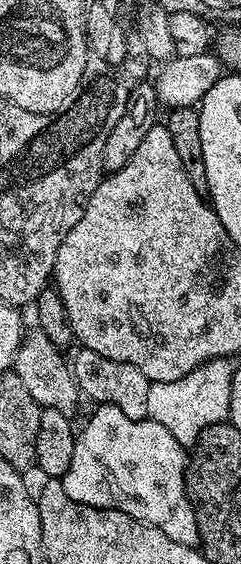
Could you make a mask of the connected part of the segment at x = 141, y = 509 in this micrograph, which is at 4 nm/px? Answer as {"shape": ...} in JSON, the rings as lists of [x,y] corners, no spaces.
{"shape":[[[100,404],[95,407],[96,415],[88,422],[88,427],[82,429],[76,435],[76,443],[74,444],[74,460],[70,460],[70,468],[62,479],[64,483],[64,491],[66,496],[70,496],[70,500],[81,502],[87,506],[101,506],[103,510],[121,510],[126,516],[130,516],[139,522],[145,522],[148,526],[157,526],[162,532],[166,532],[166,536],[170,536],[170,540],[174,540],[183,546],[200,546],[200,529],[196,523],[196,508],[192,504],[190,497],[190,482],[186,475],[190,470],[190,461],[186,455],[185,447],[178,444],[178,440],[170,434],[166,428],[162,428],[162,424],[151,420],[135,422],[128,416],[124,415],[116,405]]]}

